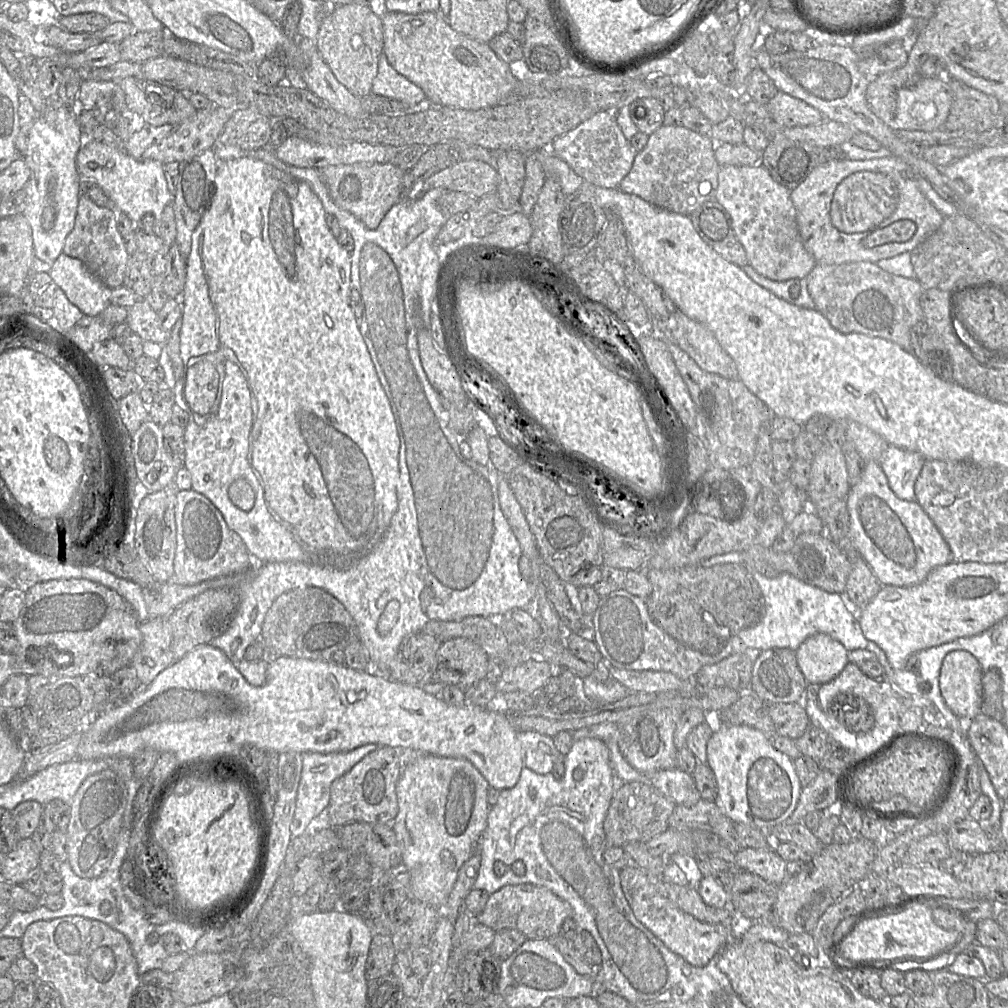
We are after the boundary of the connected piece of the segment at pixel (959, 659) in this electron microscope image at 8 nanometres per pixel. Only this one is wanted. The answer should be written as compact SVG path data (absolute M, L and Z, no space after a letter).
M954 650L945 656L939 686L947 706L963 721L981 713L982 668L971 653Z

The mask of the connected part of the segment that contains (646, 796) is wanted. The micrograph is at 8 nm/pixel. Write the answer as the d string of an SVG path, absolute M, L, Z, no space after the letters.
M642 782L620 783L607 810L603 828L607 847L623 846L627 842L646 842L669 829L668 820L676 804L652 785Z

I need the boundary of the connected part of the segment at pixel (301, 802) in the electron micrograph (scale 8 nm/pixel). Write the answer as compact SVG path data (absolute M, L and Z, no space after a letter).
M367 743L358 746L352 750L344 752L319 753L319 752L303 752L302 771L298 785L294 817L290 826L291 839L299 837L306 832L309 823L317 816L323 816L326 813L330 801L331 783L338 777L348 772L357 762L365 755L376 750L378 744Z

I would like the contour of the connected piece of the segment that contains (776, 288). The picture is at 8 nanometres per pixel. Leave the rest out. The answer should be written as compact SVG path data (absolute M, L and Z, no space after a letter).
M749 264L742 267L742 269L752 281L778 298L798 307L816 310L816 305L808 291L807 277L777 282L757 273Z

